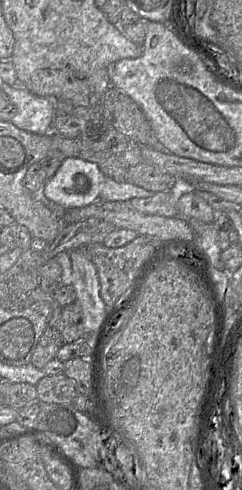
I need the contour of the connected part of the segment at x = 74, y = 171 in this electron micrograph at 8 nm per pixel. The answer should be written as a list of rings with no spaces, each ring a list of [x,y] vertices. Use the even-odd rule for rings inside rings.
[[[65,158],[54,176],[45,182],[41,191],[41,196],[66,209],[85,207],[100,199],[104,178],[104,173],[96,163],[80,158]],[[80,174],[86,176],[88,179],[88,190],[81,193],[76,191],[75,181],[76,176]]]

